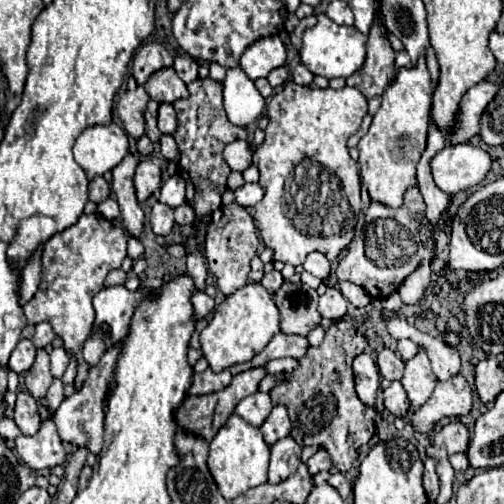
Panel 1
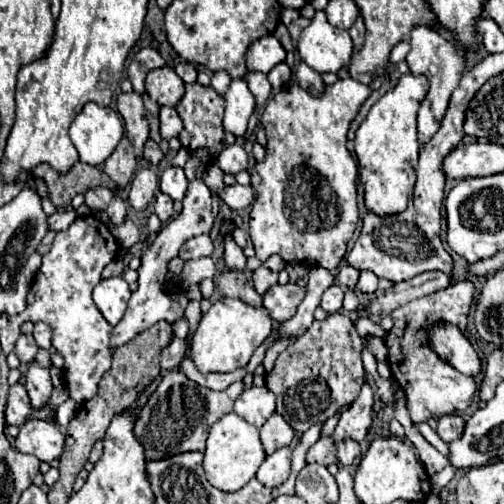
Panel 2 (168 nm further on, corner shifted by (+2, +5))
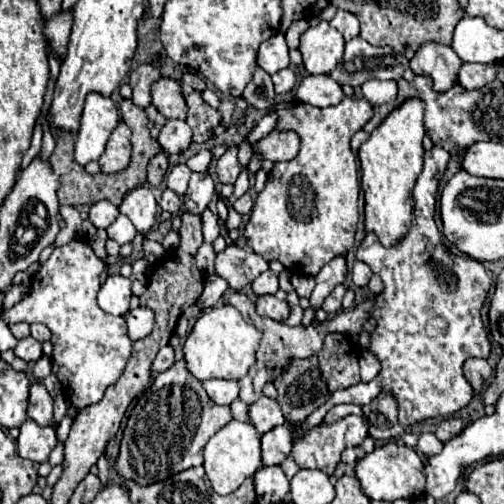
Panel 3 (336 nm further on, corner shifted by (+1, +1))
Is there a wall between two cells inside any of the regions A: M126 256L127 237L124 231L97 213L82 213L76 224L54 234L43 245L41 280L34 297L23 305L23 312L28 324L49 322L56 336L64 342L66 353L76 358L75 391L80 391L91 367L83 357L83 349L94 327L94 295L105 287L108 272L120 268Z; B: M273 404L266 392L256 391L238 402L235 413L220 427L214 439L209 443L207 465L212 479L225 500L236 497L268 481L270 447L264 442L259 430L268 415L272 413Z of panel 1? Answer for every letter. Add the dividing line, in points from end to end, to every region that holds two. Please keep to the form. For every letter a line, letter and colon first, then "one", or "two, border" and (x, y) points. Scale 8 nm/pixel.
A: one
B: two, border (235, 412), (246, 420), (258, 428)

